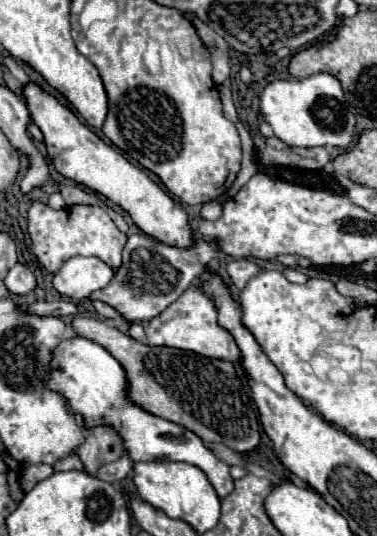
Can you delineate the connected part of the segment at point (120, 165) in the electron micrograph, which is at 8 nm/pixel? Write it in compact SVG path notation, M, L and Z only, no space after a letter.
M27 82L23 86L23 96L27 100L31 120L43 132L47 154L61 176L71 178L73 182L83 184L109 198L113 204L121 206L131 216L131 220L151 238L157 238L159 242L175 248L189 248L195 244L185 208L167 196L159 184L145 174L143 168L133 166L117 150L105 144L93 130L79 122L79 118L67 106L59 104L59 100L45 92L37 82Z

